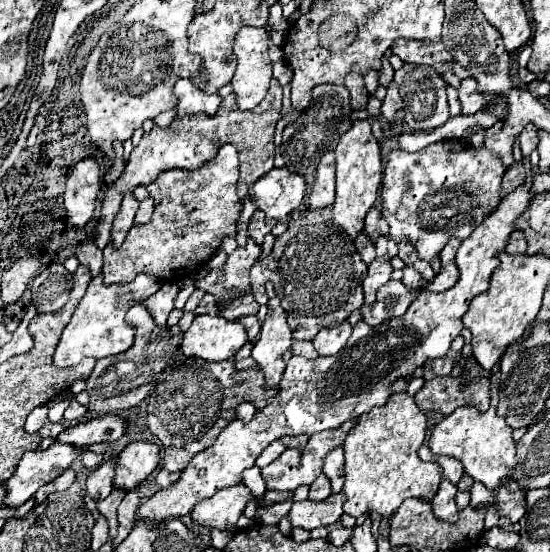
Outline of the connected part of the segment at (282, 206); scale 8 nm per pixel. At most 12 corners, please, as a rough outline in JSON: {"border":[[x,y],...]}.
{"border":[[275,167],[249,185],[249,195],[279,221],[301,205],[301,175]]}

